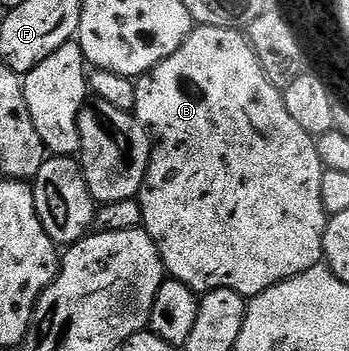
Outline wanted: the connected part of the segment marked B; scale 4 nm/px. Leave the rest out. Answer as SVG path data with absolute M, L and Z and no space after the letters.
M198 25L190 30L188 39L184 39L175 53L168 55L168 59L164 59L143 77L137 78L134 90L136 103L132 112L152 138L146 178L136 199L142 204L142 224L146 233L156 243L162 256L162 266L173 280L184 283L199 295L211 293L213 289L227 289L249 299L259 297L268 291L268 287L292 279L323 260L322 248L328 214L324 199L320 199L320 179L324 166L318 155L318 146L315 138L306 133L304 127L296 123L296 119L292 119L283 90L274 86L268 75L264 75L260 59L250 46L250 38L242 29Z

